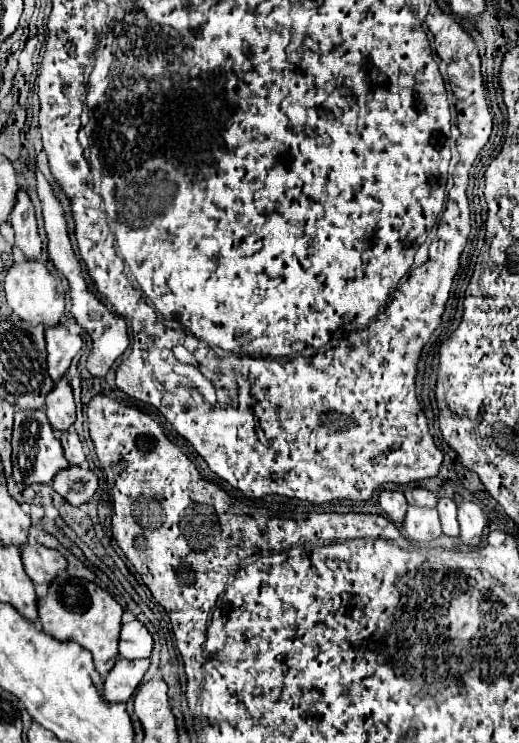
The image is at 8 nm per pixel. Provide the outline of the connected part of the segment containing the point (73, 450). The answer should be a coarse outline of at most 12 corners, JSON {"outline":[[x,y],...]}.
{"outline":[[62,431],[60,443],[70,465],[84,463],[78,433]]}

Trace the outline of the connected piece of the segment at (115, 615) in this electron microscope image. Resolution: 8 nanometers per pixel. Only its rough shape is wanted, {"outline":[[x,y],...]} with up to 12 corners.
{"outline":[[58,575],[38,599],[52,637],[76,641],[104,677],[118,659],[120,603]]}

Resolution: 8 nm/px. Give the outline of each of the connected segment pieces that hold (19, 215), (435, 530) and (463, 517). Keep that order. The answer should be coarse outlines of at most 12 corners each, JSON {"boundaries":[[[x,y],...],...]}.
{"boundaries":[[[18,189],[10,223],[16,247],[38,259],[42,241],[36,229],[34,203]],[[408,507],[402,527],[414,543],[442,535],[436,509]],[[476,503],[458,505],[460,539],[482,543],[486,515]]]}

